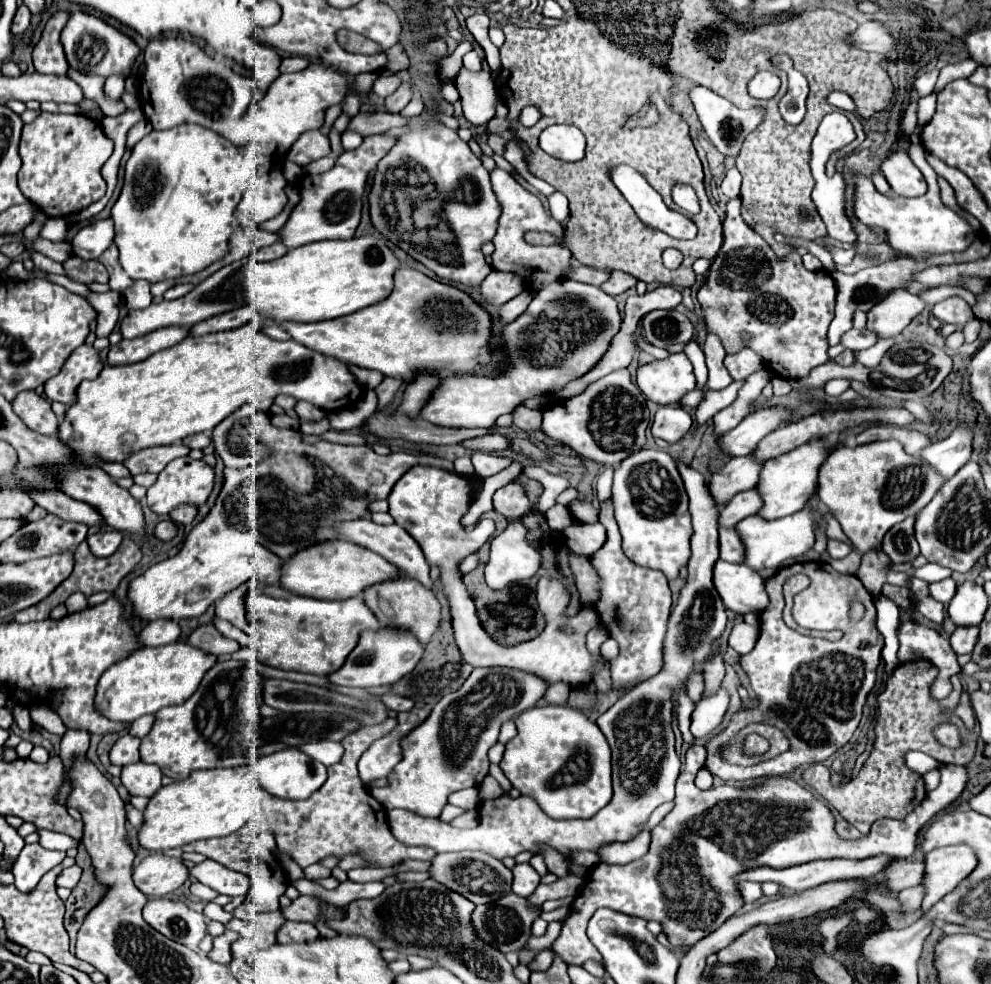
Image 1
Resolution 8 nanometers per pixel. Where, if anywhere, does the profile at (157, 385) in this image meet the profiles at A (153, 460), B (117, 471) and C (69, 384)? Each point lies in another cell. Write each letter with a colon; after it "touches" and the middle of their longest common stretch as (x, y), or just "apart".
A: touches (151, 446)
B: touches (109, 462)
C: touches (82, 381)

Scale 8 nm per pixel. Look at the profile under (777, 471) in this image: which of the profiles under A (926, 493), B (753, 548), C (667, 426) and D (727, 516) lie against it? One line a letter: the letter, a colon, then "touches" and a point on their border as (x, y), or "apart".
A: touches (820, 465)
B: touches (779, 518)
C: apart
D: touches (760, 498)

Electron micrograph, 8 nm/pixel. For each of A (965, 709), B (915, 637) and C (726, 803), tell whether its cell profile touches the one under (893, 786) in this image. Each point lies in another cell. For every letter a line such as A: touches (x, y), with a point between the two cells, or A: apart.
A: touches (959, 716)
B: touches (935, 679)
C: touches (895, 818)

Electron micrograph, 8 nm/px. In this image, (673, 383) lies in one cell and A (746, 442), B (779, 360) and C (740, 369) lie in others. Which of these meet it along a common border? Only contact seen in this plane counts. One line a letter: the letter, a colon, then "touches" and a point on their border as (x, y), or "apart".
A: apart
B: apart
C: apart

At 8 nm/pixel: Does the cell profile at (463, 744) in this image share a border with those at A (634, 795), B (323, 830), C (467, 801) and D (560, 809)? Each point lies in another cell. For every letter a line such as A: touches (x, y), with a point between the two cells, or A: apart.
A: touches (413, 812)
B: touches (376, 799)
C: touches (460, 789)
D: touches (526, 710)

